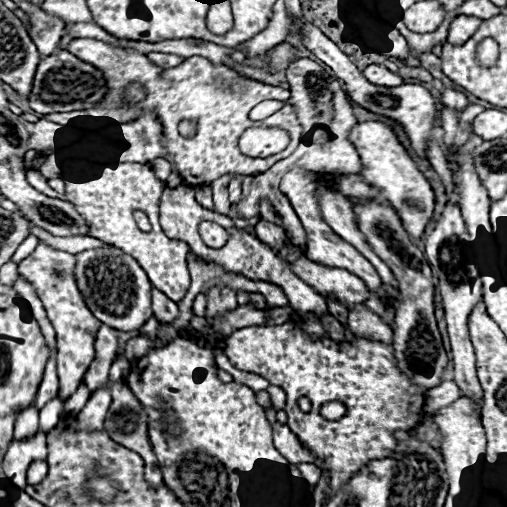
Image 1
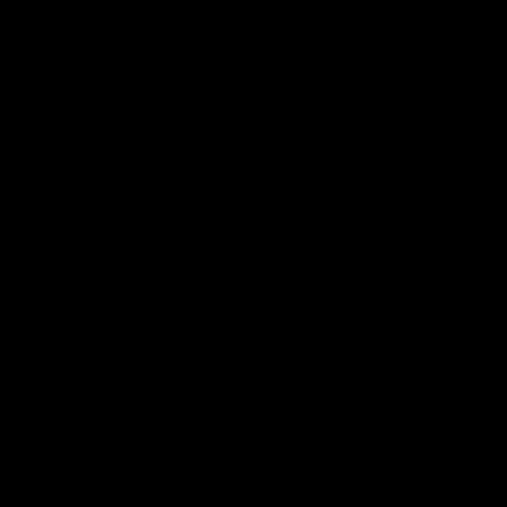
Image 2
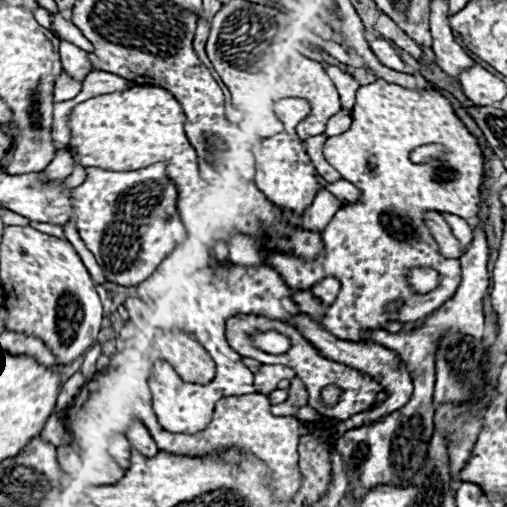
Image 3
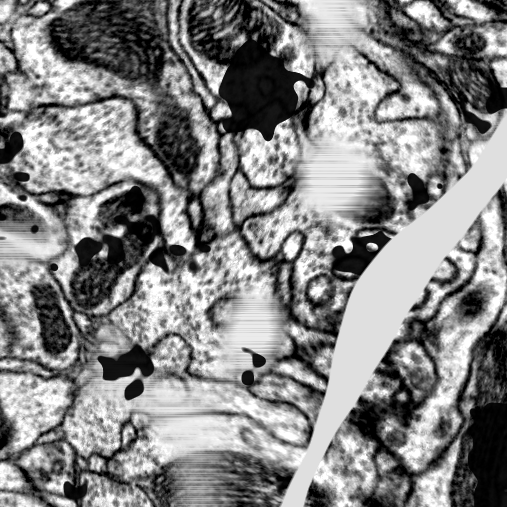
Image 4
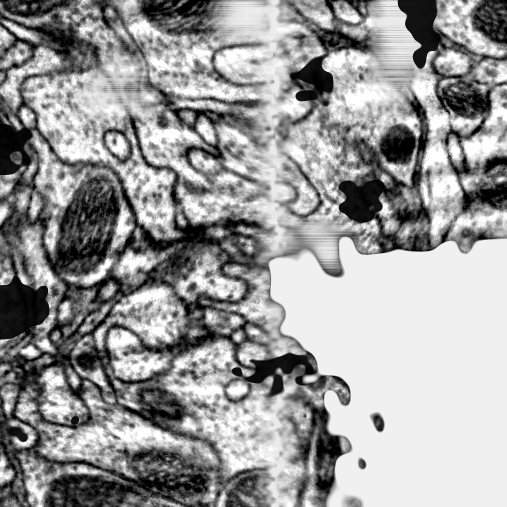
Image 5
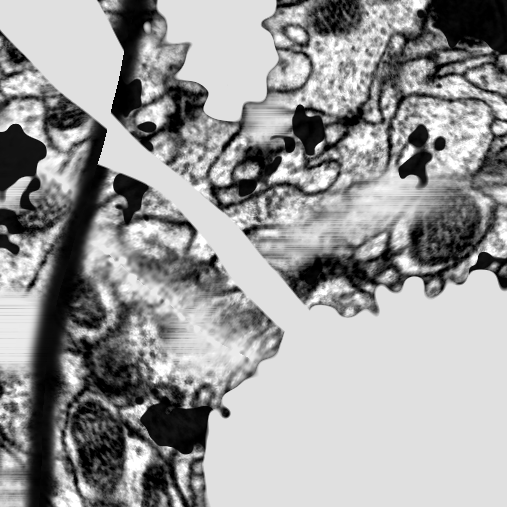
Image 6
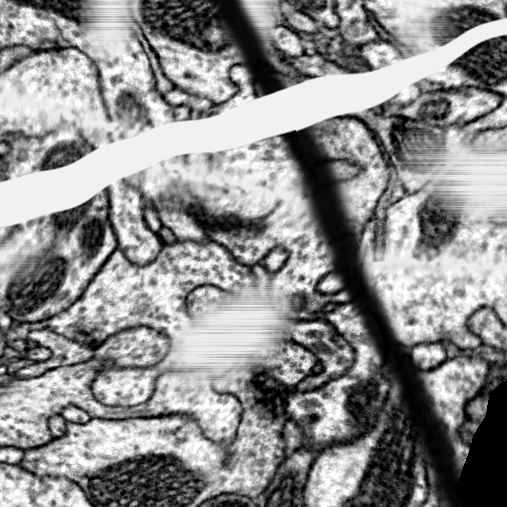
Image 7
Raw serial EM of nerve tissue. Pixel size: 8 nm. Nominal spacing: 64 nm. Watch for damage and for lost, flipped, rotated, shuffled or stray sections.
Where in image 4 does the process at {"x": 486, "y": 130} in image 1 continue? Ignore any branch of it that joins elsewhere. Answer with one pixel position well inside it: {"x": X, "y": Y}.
{"x": 427, "y": 15}

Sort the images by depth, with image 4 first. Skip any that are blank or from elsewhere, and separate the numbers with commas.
4, 7, 3, 5, 6, 1

